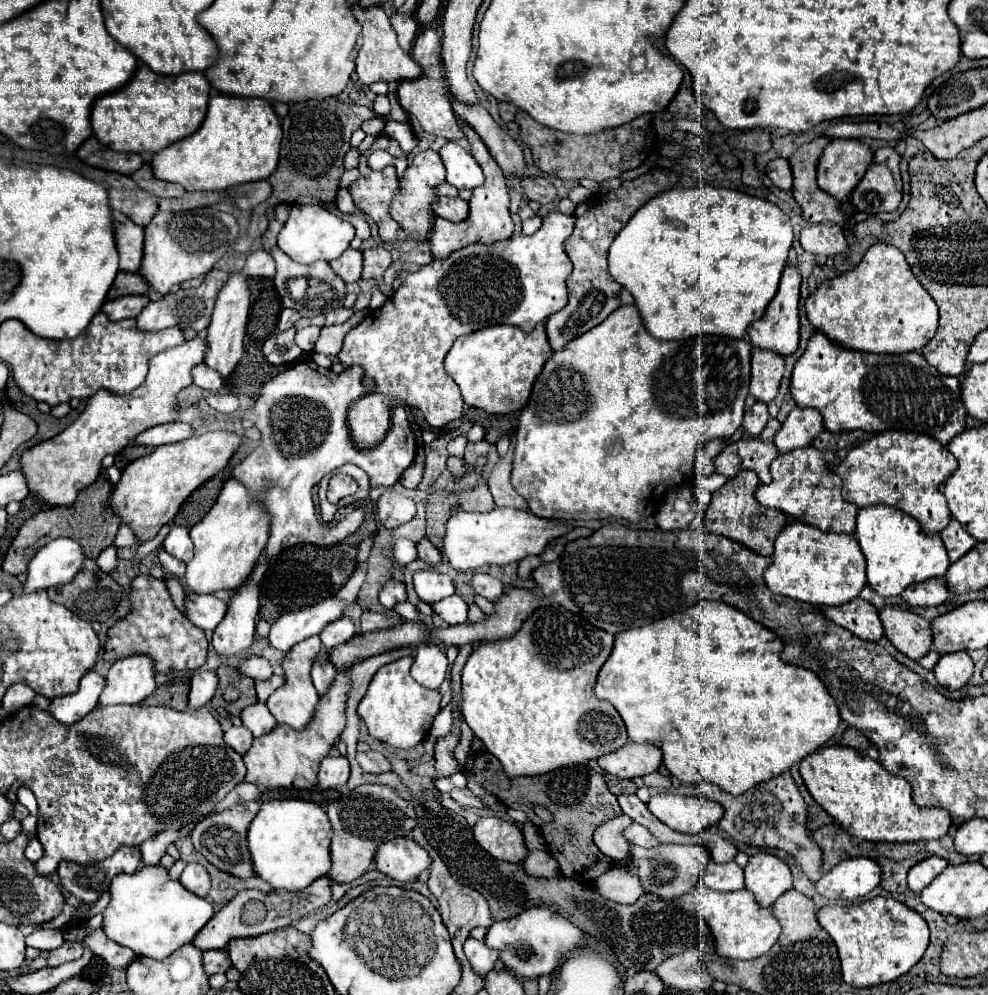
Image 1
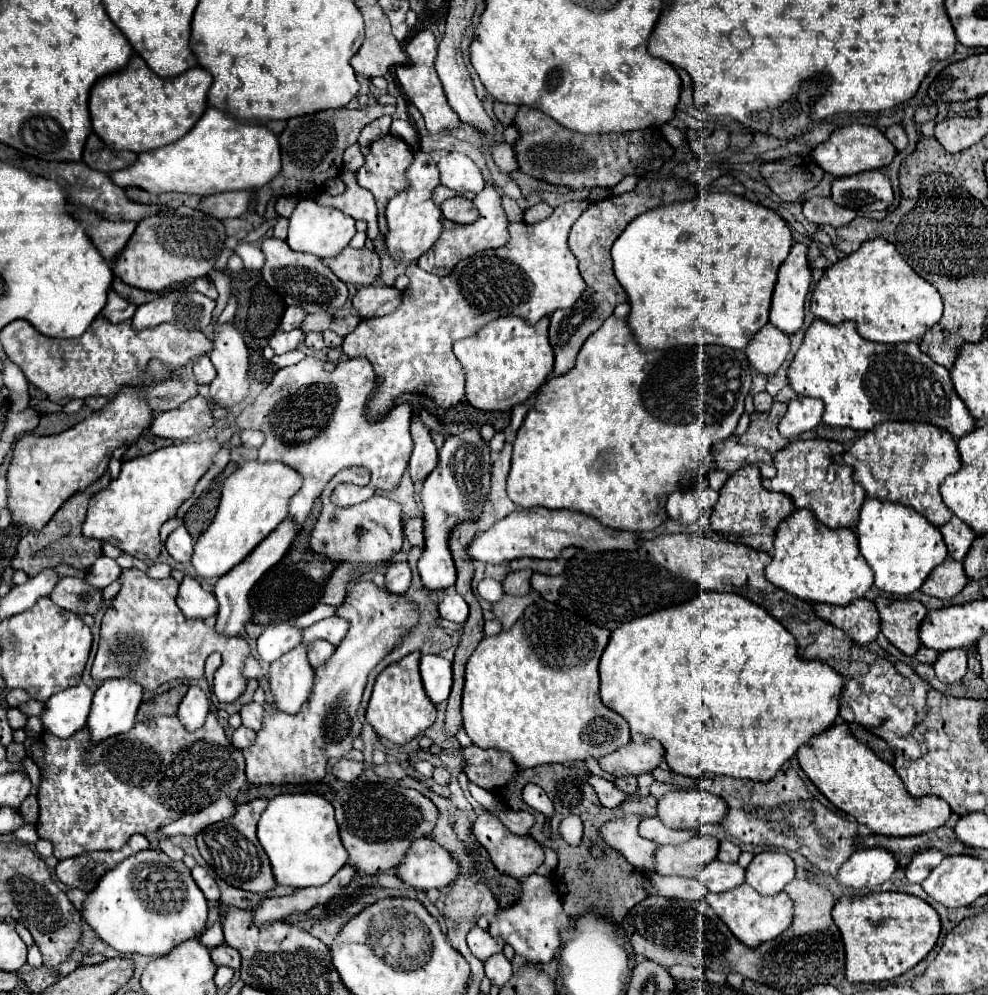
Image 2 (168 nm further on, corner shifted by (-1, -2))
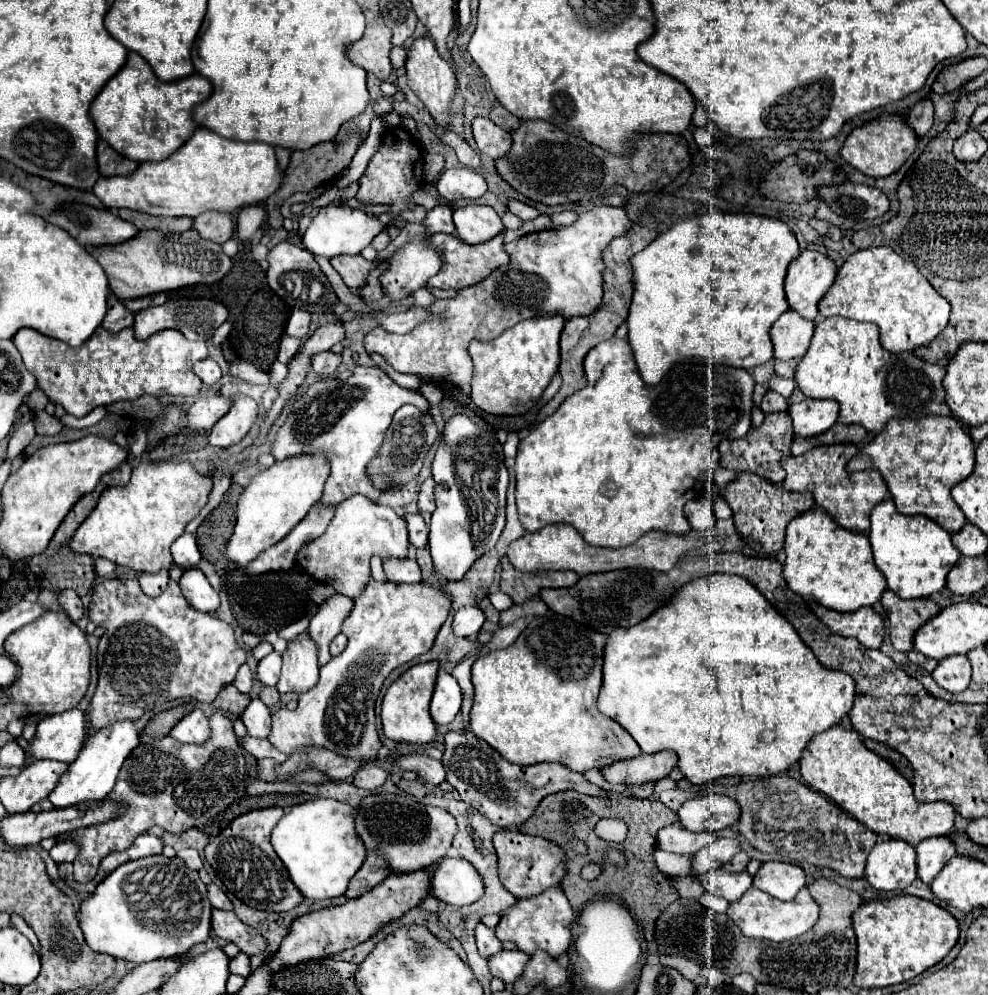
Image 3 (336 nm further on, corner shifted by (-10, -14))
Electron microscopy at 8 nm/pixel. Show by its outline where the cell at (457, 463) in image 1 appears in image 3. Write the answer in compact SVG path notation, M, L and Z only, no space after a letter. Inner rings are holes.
M457 413L453 415L443 429L441 443L437 447L433 459L433 479L435 479L435 501L437 509L431 517L429 531L429 547L437 573L447 581L463 579L463 575L471 569L471 565L489 553L503 527L505 527L505 491L509 483L509 473L503 463L503 445L497 441L493 429L479 427L471 417Z

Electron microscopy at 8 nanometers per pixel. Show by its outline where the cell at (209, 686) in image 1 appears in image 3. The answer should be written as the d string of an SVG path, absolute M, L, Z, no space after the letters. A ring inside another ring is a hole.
M195 709L183 721L179 721L169 735L179 743L205 743L209 735L207 717L203 715L203 711Z

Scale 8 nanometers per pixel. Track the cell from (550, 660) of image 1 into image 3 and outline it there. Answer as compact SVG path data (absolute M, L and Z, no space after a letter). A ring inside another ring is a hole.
M547 613L533 619L511 647L485 653L473 663L471 681L475 687L475 699L469 713L469 729L495 747L495 751L499 751L507 761L519 765L555 761L583 773L587 769L601 769L609 763L637 757L641 749L635 739L619 723L601 715L597 709L603 647L603 633L579 625L569 617Z

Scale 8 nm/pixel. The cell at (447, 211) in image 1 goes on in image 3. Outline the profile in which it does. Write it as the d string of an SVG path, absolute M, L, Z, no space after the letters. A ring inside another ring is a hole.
M489 205L459 207L453 211L453 221L457 227L457 237L469 245L485 243L507 229L495 209Z

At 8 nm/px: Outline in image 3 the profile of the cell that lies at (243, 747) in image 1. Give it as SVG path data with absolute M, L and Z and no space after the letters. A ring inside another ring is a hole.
M243 737L241 739L241 745L247 753L251 753L253 757L257 759L263 759L263 757L269 757L269 759L275 759L275 761L285 761L285 755L279 753L267 739L257 739L257 737Z

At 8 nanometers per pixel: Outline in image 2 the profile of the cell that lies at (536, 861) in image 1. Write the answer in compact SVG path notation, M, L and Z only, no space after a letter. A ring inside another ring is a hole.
M532 873L522 883L518 901L510 911L500 911L496 915L496 921L492 921L488 927L488 933L492 937L504 939L504 943L508 943L516 951L516 955L520 955L526 963L550 963L558 951L558 933L568 927L568 917L564 915L558 889L548 877Z

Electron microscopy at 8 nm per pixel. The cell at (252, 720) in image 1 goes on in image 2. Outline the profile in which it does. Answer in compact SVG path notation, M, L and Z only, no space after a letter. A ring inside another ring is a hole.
M248 703L246 707L242 707L240 717L242 717L244 727L260 731L262 729L262 719L264 719L264 707L258 705L258 703Z

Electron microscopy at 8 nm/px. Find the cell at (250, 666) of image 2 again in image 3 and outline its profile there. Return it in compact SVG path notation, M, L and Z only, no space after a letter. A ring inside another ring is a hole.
M241 665L241 667L239 667L239 673L237 673L235 681L233 681L233 685L235 685L241 693L249 693L251 687L253 687L253 681L255 681L255 675L251 673L251 669L249 669L247 665Z

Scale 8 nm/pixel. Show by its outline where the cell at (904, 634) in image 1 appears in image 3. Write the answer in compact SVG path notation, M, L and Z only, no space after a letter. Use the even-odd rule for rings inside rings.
M883 591L881 605L889 617L891 643L895 649L907 653L913 651L913 635L915 631L935 617L941 609L933 599L899 599L893 591Z

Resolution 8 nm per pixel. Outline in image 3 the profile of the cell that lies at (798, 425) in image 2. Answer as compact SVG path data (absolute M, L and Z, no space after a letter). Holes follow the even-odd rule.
M805 399L789 407L797 437L815 437L837 423L839 403L835 399Z

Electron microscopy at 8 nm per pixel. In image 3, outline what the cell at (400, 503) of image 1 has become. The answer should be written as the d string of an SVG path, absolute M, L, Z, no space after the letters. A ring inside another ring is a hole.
M353 495L351 499L337 505L337 513L331 519L327 531L315 541L299 549L295 561L311 577L321 583L331 585L337 593L351 599L361 595L367 577L371 577L369 559L379 553L379 557L407 557L407 527L405 519L399 517L391 507L373 503L365 495Z

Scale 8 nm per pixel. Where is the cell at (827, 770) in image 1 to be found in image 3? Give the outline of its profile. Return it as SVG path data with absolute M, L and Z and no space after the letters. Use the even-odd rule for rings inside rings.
M835 725L809 739L799 759L799 769L809 787L833 799L843 811L849 811L875 833L917 845L923 839L947 835L953 829L955 809L951 803L919 803L913 795L911 783L889 761L869 751L861 743L857 731L845 729L843 725Z

